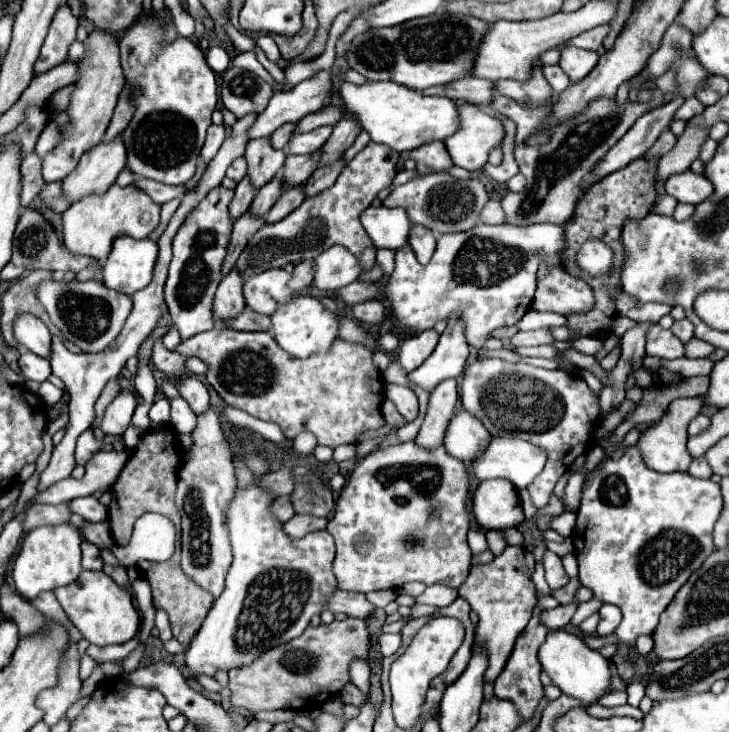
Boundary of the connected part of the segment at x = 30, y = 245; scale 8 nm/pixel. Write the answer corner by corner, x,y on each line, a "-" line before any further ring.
25,210
25,212
21,214
19,224
17,224
17,230
15,230
13,258
11,258
9,264
1,270
1,280
17,280
23,272
27,272
27,270
37,270
37,268
53,270
53,272
67,272
67,270
81,272
83,268
89,268
89,266
97,266
95,280
101,280
101,266
99,266
93,258
75,256
75,254
67,252
65,246
59,242
59,236
55,234
53,226
51,226
39,212
35,212
35,210

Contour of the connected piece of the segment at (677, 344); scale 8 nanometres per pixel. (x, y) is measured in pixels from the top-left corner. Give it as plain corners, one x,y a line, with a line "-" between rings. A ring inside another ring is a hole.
655,324
647,332
647,354
673,360
685,354
685,346
671,330
665,330
659,324

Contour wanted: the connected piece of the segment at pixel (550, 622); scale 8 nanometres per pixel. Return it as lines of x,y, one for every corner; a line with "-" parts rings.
565,604
565,606
557,606
553,610
541,612
541,622
549,628
549,630
561,630
571,622
571,616
575,614
577,604

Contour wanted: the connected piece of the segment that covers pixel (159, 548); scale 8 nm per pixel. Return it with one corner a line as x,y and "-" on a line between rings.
143,514
135,522
131,542
127,546
113,546
113,554
125,568
135,566
139,560
163,562
173,555
175,542
176,529
169,518
159,514

